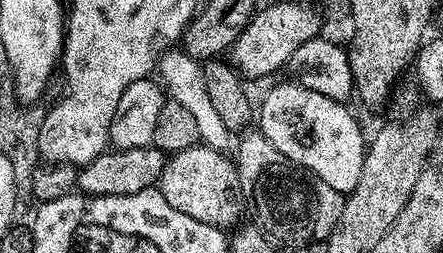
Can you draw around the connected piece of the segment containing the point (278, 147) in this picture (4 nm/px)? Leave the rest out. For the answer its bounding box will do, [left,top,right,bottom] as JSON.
[257,82,368,193]

